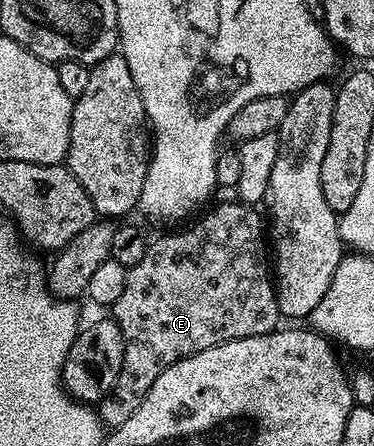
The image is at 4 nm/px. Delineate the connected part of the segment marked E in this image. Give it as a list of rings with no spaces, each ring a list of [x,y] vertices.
[[[239,201],[224,202],[215,207],[215,210],[207,209],[207,214],[195,226],[179,234],[166,234],[155,242],[153,239],[146,247],[144,260],[127,269],[124,292],[112,307],[114,323],[120,332],[124,332],[124,364],[113,390],[97,403],[96,409],[103,427],[119,426],[132,417],[132,412],[144,404],[148,388],[156,384],[156,376],[181,358],[237,338],[271,334],[279,325],[272,262],[268,257],[268,234],[262,231],[263,215],[258,215],[255,207]]]

